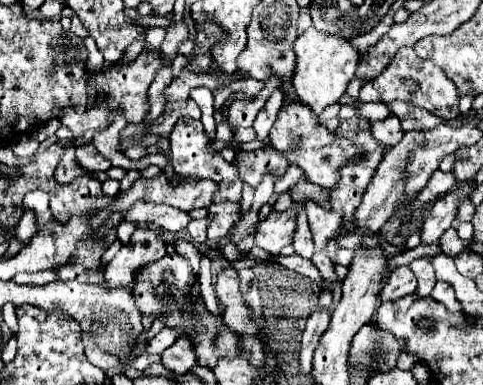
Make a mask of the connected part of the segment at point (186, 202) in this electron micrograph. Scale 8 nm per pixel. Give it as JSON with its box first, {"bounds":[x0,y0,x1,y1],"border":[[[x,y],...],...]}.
{"bounds":[114,172,216,212],"border":[[[162,172],[156,178],[140,178],[132,184],[132,188],[124,194],[116,196],[114,208],[124,212],[134,204],[134,200],[150,200],[156,204],[170,204],[180,210],[190,208],[210,208],[212,196],[216,194],[216,184],[212,180],[198,180],[198,182],[184,182],[180,176],[172,180],[166,178]]]}

